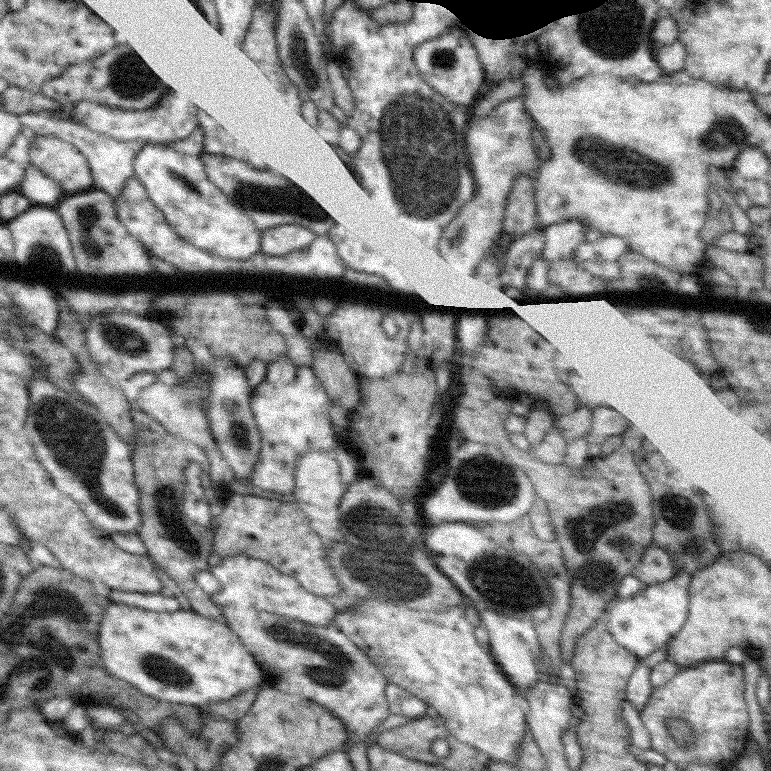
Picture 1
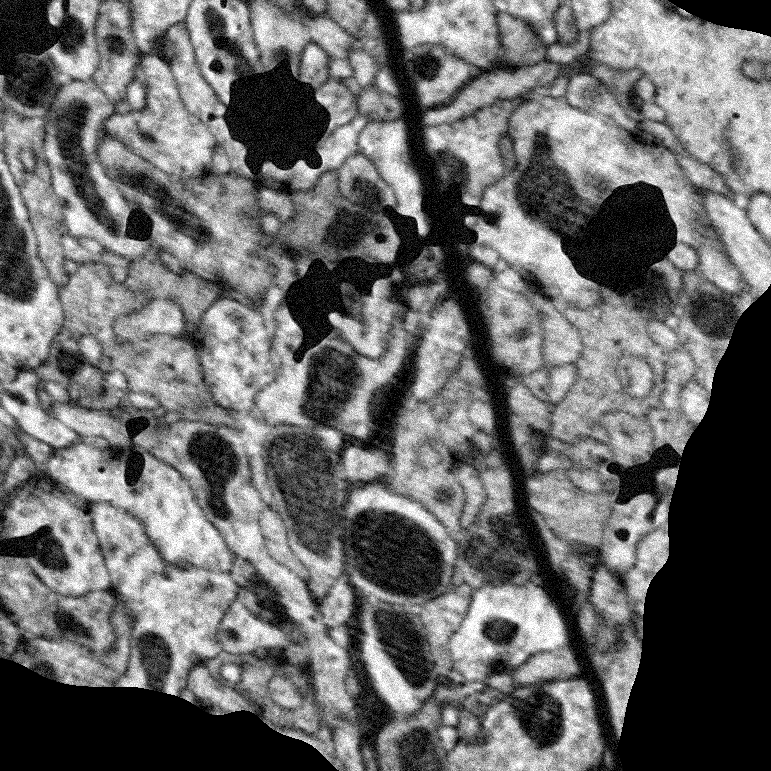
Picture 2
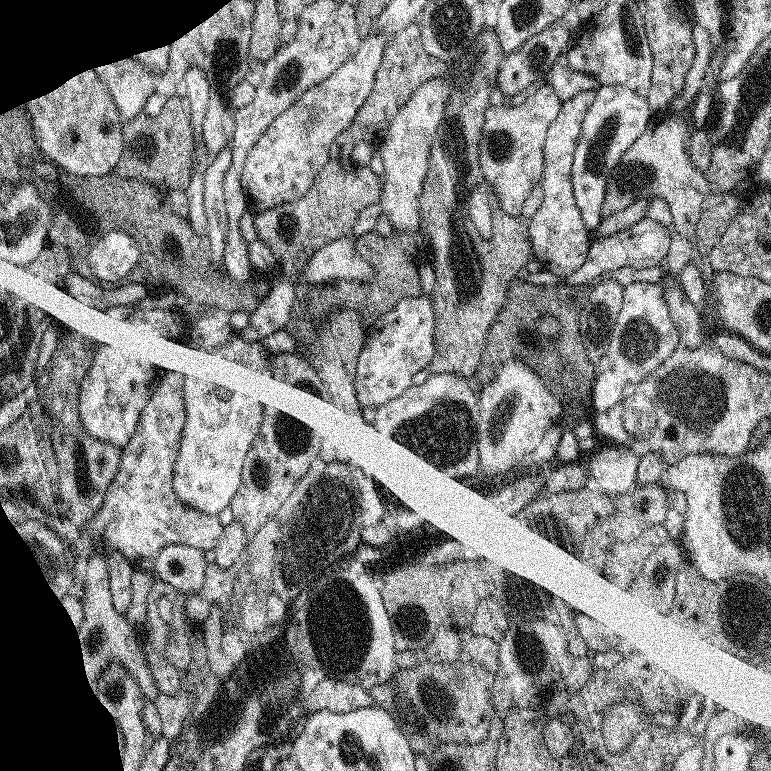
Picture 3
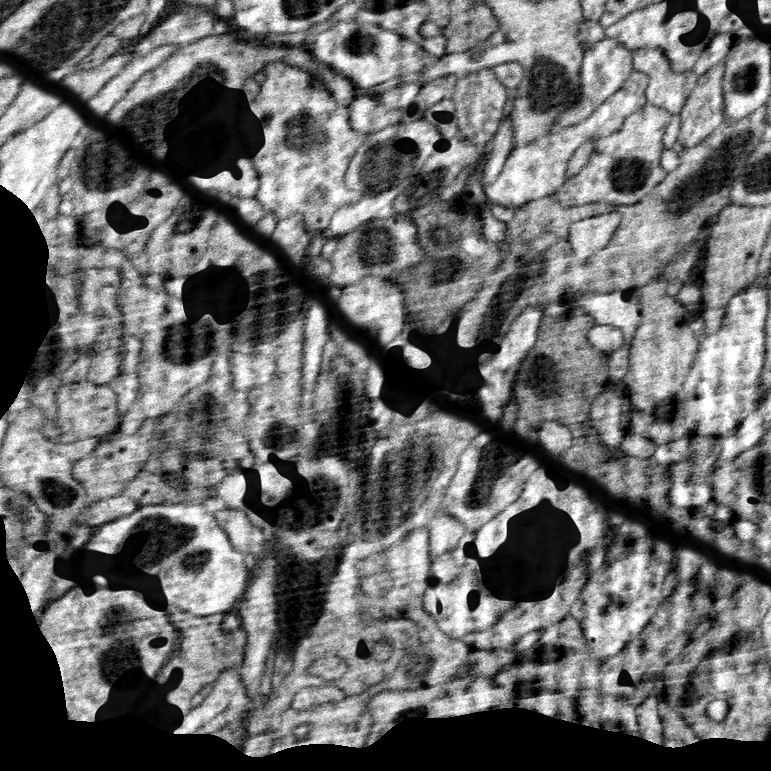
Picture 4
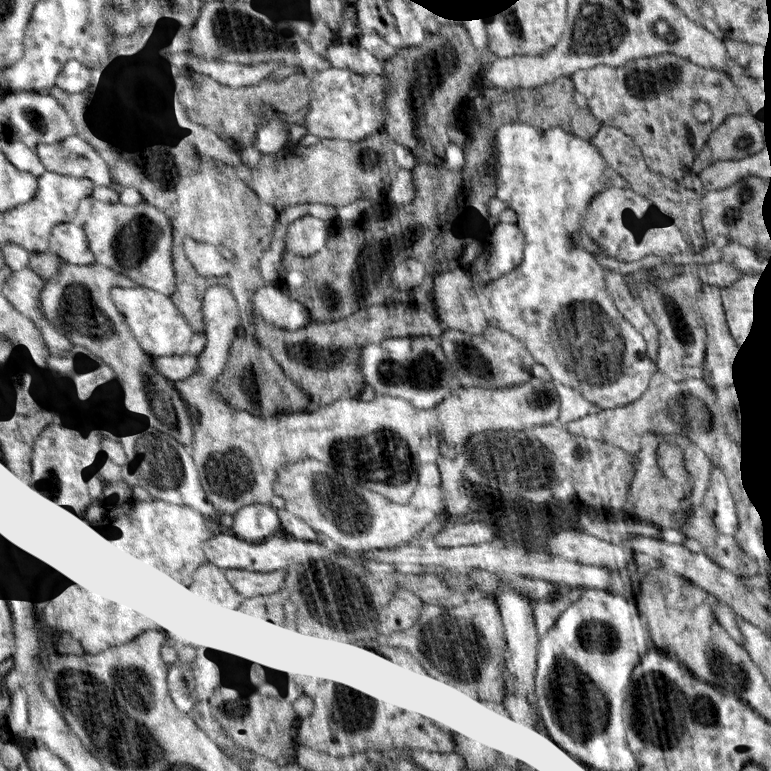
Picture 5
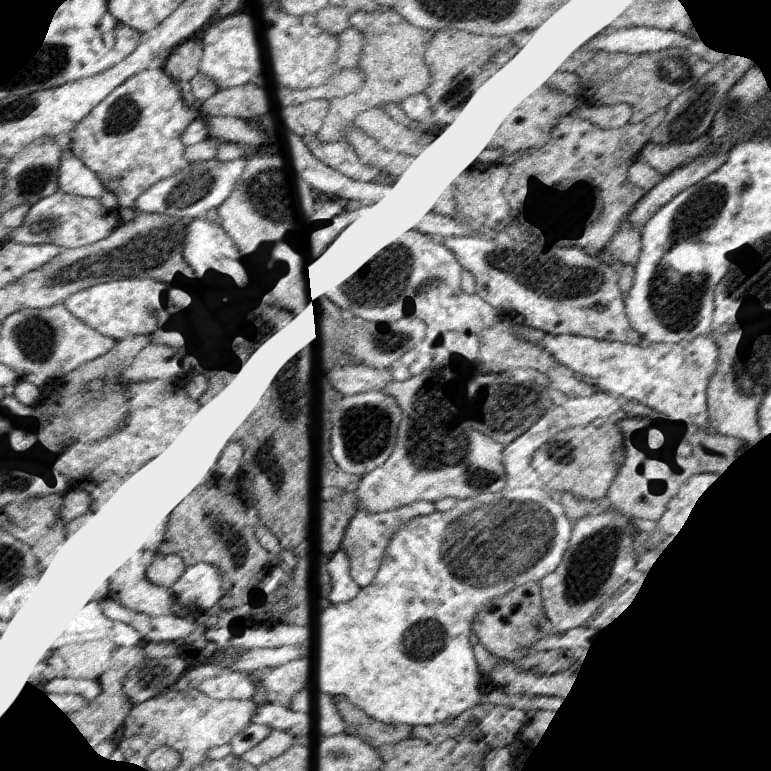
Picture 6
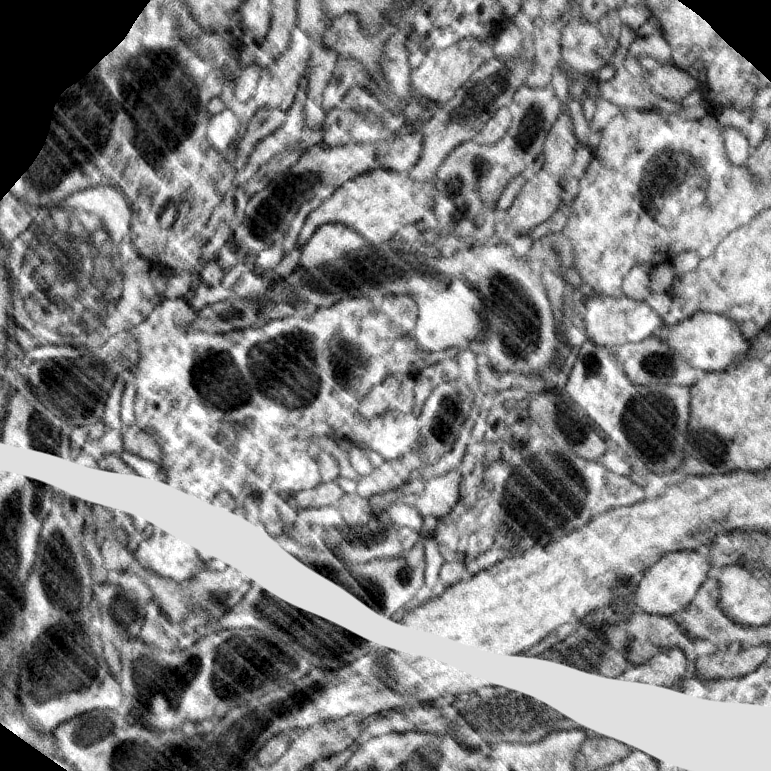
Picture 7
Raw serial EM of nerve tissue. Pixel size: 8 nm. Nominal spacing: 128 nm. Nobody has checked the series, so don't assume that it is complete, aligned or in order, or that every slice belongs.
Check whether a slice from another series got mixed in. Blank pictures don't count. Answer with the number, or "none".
7

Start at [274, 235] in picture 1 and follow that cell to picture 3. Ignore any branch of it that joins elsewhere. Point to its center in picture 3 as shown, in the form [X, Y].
[642, 246]

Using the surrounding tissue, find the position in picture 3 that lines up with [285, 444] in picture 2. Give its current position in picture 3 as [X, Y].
[344, 472]

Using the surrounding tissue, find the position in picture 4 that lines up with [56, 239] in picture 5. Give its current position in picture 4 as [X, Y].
[633, 82]

